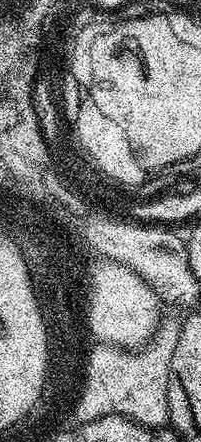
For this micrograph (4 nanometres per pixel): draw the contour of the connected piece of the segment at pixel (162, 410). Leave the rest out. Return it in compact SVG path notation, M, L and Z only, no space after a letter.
M162 322L156 335L144 346L122 349L103 345L89 364L88 390L78 407L86 418L101 418L106 412L122 411L142 419L143 423L169 423L169 370L171 353L179 327L175 322Z

